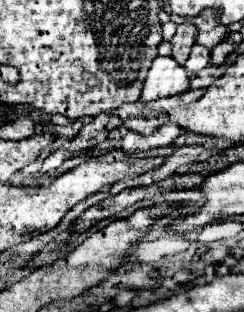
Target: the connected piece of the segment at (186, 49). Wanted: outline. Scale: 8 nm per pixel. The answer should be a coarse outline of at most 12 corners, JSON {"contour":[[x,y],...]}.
{"contour":[[178,26],[172,44],[172,56],[184,64],[194,44],[194,26]]}

